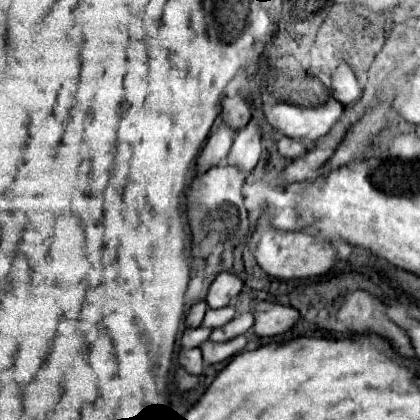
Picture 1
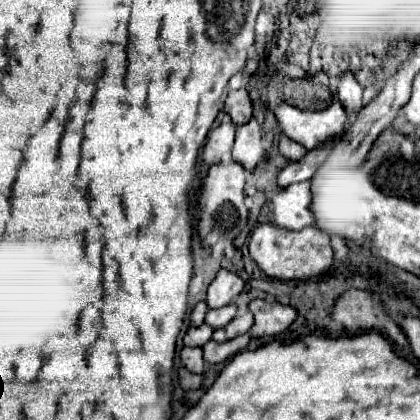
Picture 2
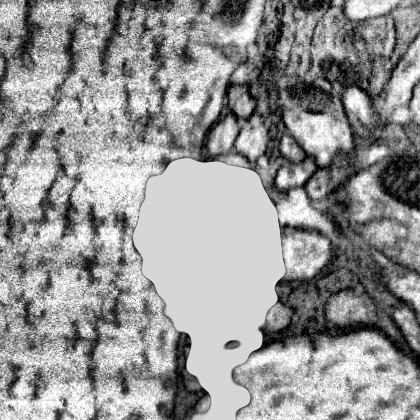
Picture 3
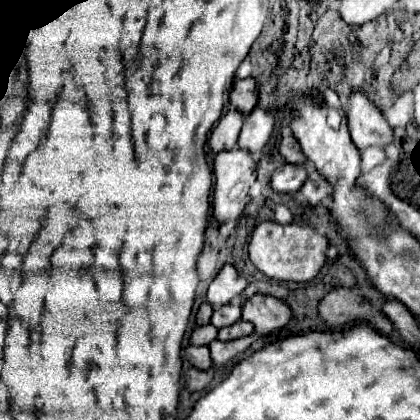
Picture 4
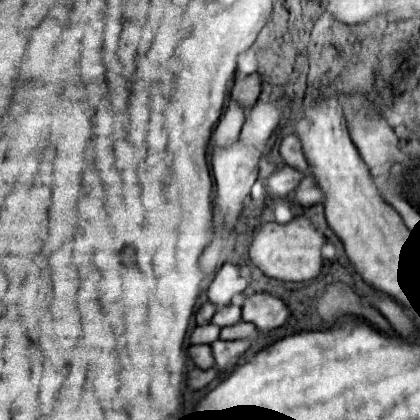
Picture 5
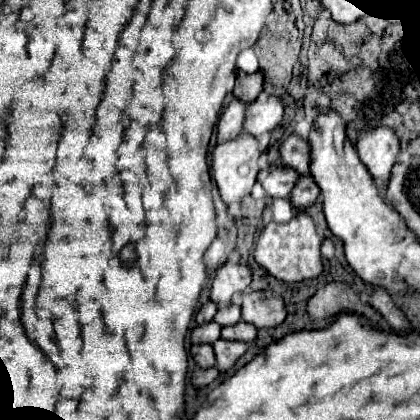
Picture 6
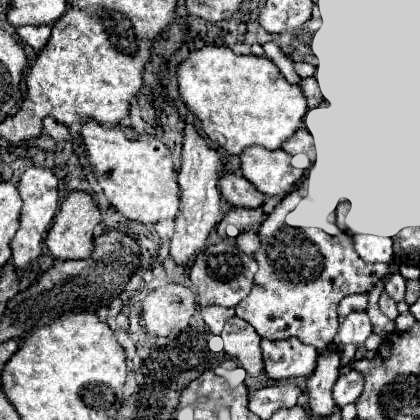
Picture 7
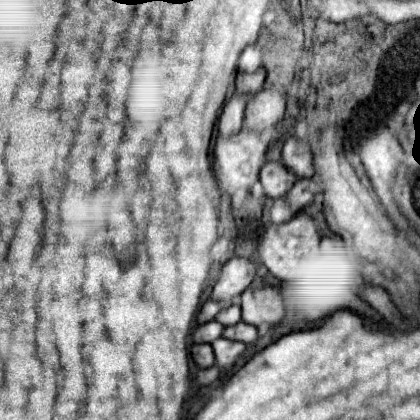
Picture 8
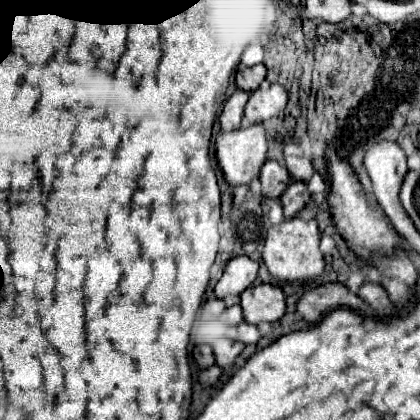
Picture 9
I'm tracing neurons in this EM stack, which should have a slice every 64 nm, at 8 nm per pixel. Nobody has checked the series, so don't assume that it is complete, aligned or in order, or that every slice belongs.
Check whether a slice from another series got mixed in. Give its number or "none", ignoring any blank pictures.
7

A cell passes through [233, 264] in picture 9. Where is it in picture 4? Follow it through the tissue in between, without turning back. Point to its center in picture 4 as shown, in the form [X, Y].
[228, 283]

